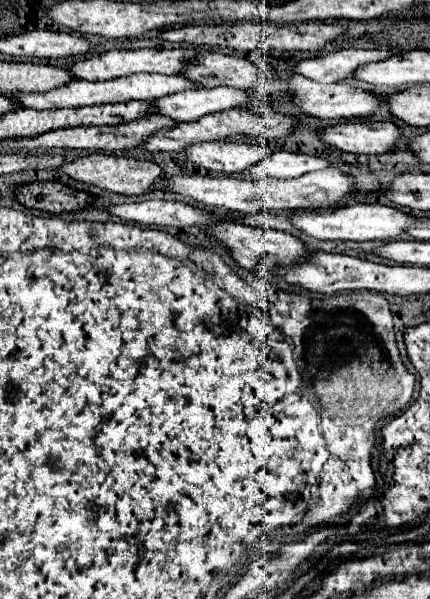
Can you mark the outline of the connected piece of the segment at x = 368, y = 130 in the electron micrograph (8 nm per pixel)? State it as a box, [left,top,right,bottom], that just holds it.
[321,123,403,155]

